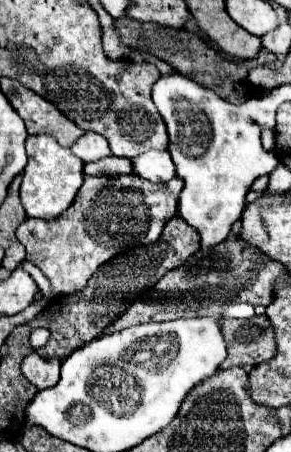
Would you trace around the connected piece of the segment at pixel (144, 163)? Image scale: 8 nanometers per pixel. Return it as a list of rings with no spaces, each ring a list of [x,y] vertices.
[[[150,149],[136,159],[132,159],[134,173],[152,181],[152,183],[164,183],[176,177],[176,165],[172,163],[172,157],[168,151],[156,151]]]

